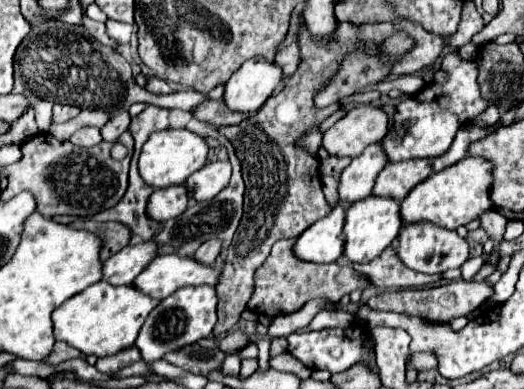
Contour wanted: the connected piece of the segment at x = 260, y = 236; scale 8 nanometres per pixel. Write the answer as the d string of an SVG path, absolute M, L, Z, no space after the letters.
M300 17L300 29L298 29L300 65L296 73L282 83L280 91L268 97L268 101L252 119L246 119L240 125L232 125L232 127L220 127L220 133L230 139L230 143L234 145L242 161L246 195L244 195L244 215L228 247L222 277L216 287L218 323L214 327L214 335L228 333L240 321L240 315L246 309L246 303L250 301L254 291L254 271L266 261L272 245L284 237L298 237L304 229L308 229L312 223L316 223L318 219L330 213L330 207L322 193L322 181L318 171L320 161L316 155L296 145L308 131L312 131L316 125L320 125L326 117L330 117L336 111L332 107L328 109L314 107L314 93L326 85L332 71L340 65L340 57L344 57L348 49L356 45L354 41L372 39L380 43L382 39L386 39L396 31L406 31L410 37L414 37L416 47L412 53L402 57L402 61L394 63L392 75L408 75L408 73L424 71L442 55L444 49L442 39L424 31L422 25L414 21L406 21L406 19L382 21L382 23L378 21L378 23L366 23L358 29L352 23L340 21L328 37L316 41L310 35L310 31L304 27L304 19Z

